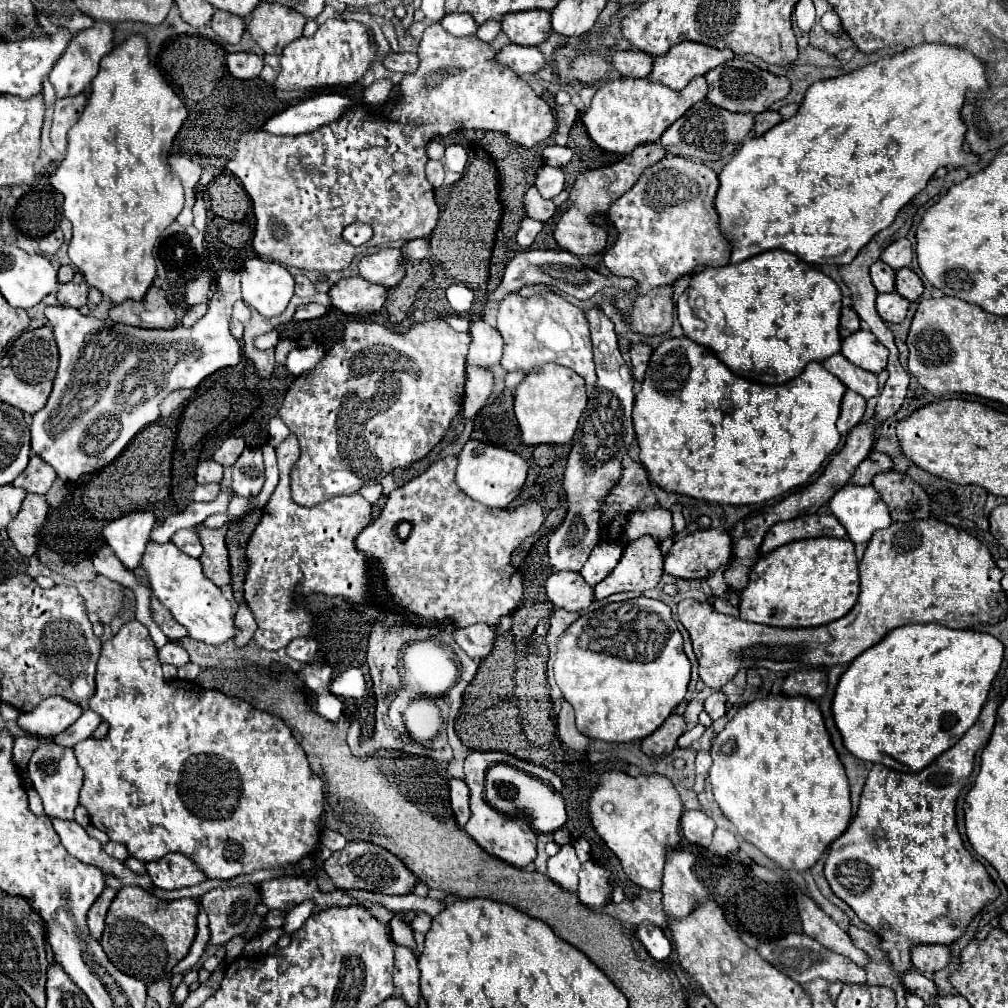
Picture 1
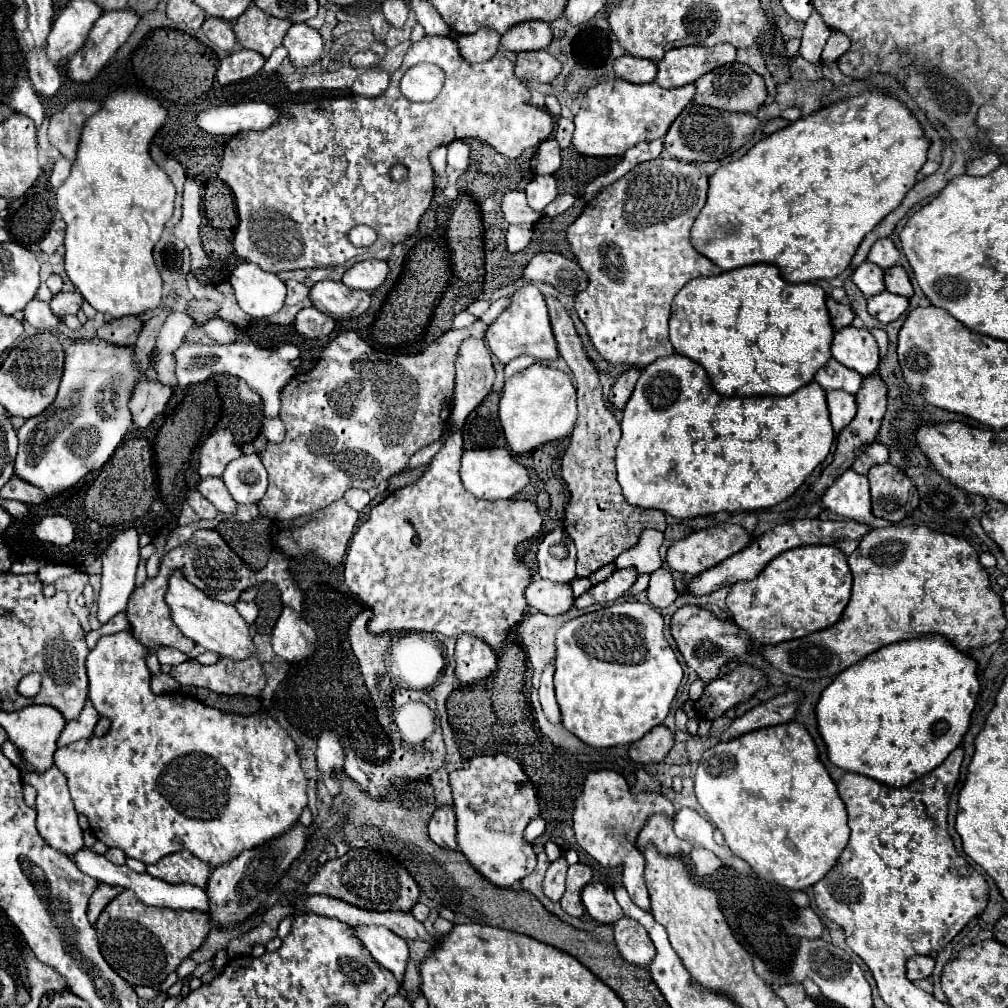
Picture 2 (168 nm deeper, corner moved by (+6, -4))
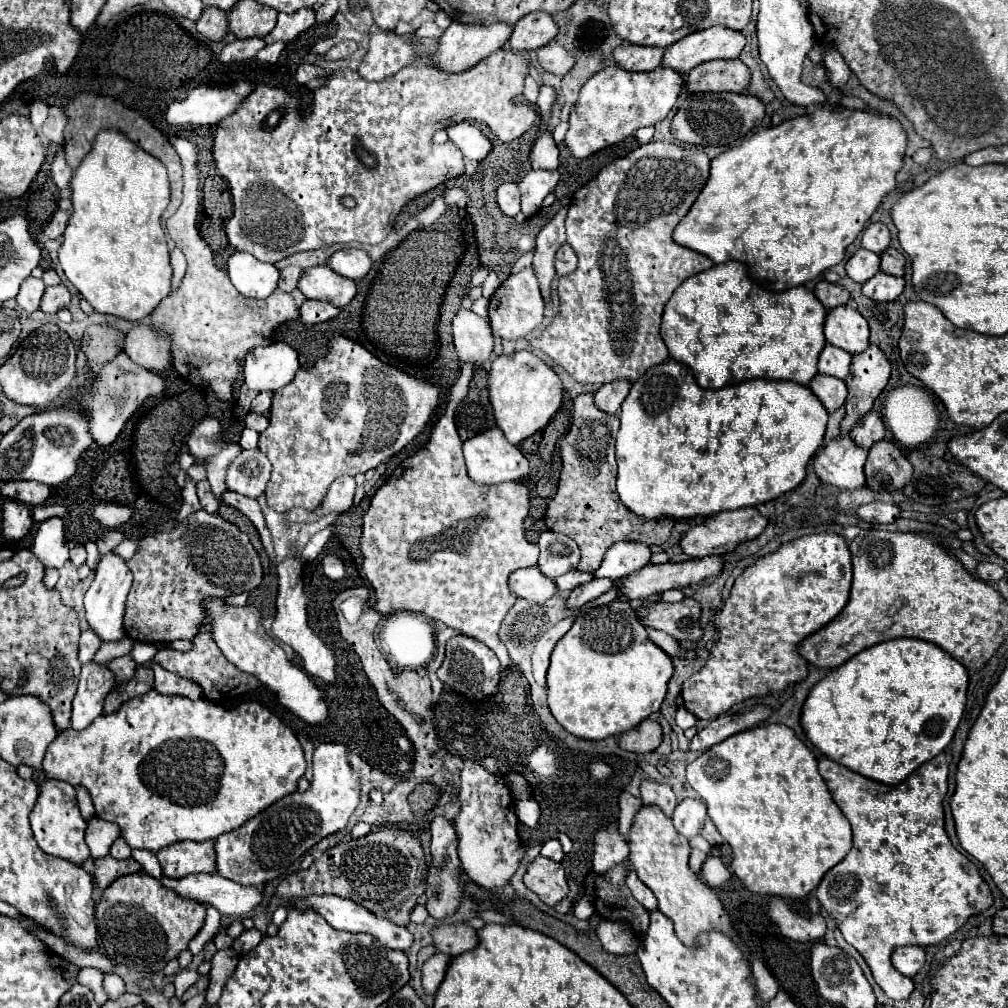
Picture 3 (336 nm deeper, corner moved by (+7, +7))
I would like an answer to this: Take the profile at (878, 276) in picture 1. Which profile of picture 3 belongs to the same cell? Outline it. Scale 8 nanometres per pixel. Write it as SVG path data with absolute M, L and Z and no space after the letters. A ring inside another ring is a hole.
M859 248L845 264L845 270L847 270L847 276L855 282L867 282L869 278L873 278L881 268L879 268L879 256L865 250L865 248Z

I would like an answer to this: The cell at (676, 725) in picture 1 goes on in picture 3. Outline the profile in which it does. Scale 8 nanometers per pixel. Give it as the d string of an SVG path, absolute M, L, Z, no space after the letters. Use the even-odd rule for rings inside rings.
M643 720L639 726L621 734L619 746L629 752L653 752L663 740L663 728L657 720Z

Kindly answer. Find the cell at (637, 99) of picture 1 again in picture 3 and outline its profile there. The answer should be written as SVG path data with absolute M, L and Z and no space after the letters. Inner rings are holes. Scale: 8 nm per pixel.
M619 66L603 68L581 86L579 100L569 116L565 144L575 158L587 158L597 150L625 140L643 126L655 126L673 110L683 84L683 76L665 66L651 72L627 72Z

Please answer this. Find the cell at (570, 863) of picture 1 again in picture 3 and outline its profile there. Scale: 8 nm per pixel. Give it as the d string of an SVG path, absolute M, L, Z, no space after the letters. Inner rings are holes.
M535 858L529 864L523 880L535 894L539 894L539 898L547 906L555 906L559 900L567 896L565 868L561 862L555 862L551 858Z

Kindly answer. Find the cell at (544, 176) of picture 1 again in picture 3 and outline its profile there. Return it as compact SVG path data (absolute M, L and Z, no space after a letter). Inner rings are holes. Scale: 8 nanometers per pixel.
M531 170L521 182L521 212L525 216L533 216L541 210L543 198L553 192L553 188L559 182L557 170Z

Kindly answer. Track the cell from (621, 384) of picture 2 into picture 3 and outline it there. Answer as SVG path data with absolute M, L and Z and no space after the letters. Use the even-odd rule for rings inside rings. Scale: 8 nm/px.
M613 380L613 382L603 384L595 394L597 408L609 414L619 414L619 406L625 400L629 388L631 388L629 380Z

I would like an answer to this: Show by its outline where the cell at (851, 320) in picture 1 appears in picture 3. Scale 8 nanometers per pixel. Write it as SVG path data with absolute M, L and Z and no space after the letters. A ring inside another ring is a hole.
M821 280L817 286L815 286L815 296L821 300L821 304L827 308L827 310L833 310L837 306L845 306L849 302L849 292L837 284L831 284L827 280Z

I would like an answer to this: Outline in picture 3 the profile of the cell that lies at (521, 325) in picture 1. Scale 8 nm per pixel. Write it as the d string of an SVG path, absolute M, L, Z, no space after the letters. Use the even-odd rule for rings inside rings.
M527 268L517 274L511 274L489 300L489 322L491 322L493 336L499 336L511 342L525 338L527 334L533 334L535 330L541 328L543 312L545 312L545 302L541 298L539 284L533 270Z

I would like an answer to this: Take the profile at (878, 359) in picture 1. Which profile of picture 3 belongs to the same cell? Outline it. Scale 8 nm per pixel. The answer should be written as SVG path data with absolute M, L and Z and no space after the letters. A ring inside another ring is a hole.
M839 306L827 312L825 338L849 354L859 354L869 344L869 324L851 306Z

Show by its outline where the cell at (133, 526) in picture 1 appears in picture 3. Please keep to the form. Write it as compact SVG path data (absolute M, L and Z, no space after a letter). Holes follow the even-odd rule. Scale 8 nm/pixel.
M107 552L101 558L101 562L99 562L99 566L95 570L95 580L91 582L89 590L85 592L85 612L87 612L85 616L87 616L87 622L99 634L99 638L103 642L119 640L119 638L125 636L123 614L125 614L125 600L127 600L131 582L133 582L133 574L127 568L127 562L119 554Z

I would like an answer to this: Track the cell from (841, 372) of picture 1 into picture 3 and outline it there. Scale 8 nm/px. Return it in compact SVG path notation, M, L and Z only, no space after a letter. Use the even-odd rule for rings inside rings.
M825 344L819 356L819 372L835 378L845 378L851 366L851 354L835 348L833 344Z

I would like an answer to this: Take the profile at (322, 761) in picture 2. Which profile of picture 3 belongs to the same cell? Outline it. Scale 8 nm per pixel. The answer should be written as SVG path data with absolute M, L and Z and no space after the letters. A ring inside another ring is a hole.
M323 742L313 754L313 780L305 794L295 792L277 800L271 808L243 824L237 832L227 832L215 840L217 874L241 886L261 886L285 874L321 838L341 832L359 804L359 778L347 764L347 748L343 744Z

